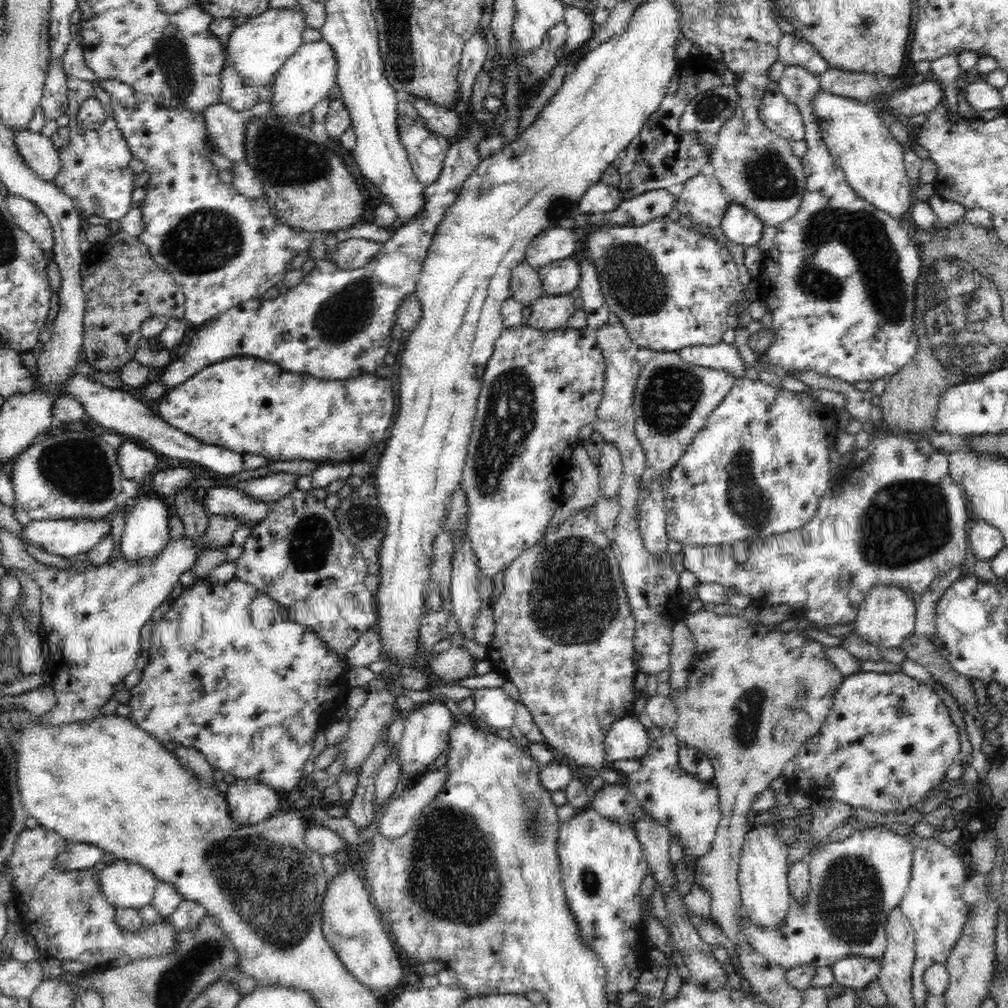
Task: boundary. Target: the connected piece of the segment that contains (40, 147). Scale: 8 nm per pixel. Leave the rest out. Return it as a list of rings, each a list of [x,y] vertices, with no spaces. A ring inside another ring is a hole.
[[[16,128],[12,130],[12,135],[25,165],[41,180],[54,183],[55,176],[59,174],[60,160],[53,140],[41,132],[32,132],[29,128]]]

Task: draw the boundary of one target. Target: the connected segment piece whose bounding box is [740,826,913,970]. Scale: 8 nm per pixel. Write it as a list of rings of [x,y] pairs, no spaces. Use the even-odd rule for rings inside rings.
[[[880,826],[874,829],[855,829],[842,841],[829,841],[815,848],[810,858],[811,876],[806,888],[806,898],[792,900],[782,926],[765,930],[765,926],[753,922],[749,915],[743,915],[740,920],[742,936],[746,936],[746,942],[754,952],[760,953],[770,964],[778,965],[784,970],[802,965],[831,967],[837,960],[849,956],[882,959],[887,948],[886,921],[905,897],[912,865],[913,847],[906,836]]]

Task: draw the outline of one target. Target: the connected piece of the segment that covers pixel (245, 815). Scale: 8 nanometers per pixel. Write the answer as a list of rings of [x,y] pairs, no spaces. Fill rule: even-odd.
[[[257,778],[236,779],[225,795],[229,814],[236,822],[258,823],[278,810],[278,794]]]

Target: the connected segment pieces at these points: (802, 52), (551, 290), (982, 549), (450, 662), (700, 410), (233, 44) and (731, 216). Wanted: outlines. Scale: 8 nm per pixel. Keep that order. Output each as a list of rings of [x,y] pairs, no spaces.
[[[783,34],[778,46],[778,59],[785,66],[802,66],[817,77],[829,68],[814,47],[798,35]]]
[[[568,257],[551,262],[537,271],[546,295],[562,295],[569,294],[578,287],[580,269],[581,264]]]
[[[980,522],[976,525],[972,523],[969,539],[977,560],[990,560],[1005,546],[1001,530],[986,522]]]
[[[452,645],[449,650],[434,656],[428,664],[428,672],[439,680],[455,682],[472,676],[475,664],[476,660],[466,648]]]
[[[657,351],[639,372],[633,394],[635,435],[646,455],[641,474],[641,494],[659,475],[669,475],[688,450],[696,433],[706,424],[713,410],[722,402],[737,378],[726,370],[693,365],[674,352]]]
[[[300,4],[288,10],[270,7],[258,16],[248,17],[231,32],[226,42],[227,50],[224,50],[226,60],[238,70],[244,85],[265,86],[275,79],[286,60],[303,44],[302,34],[306,27]]]
[[[732,202],[729,203],[720,223],[726,238],[744,247],[756,246],[762,236],[764,225],[750,209]]]

